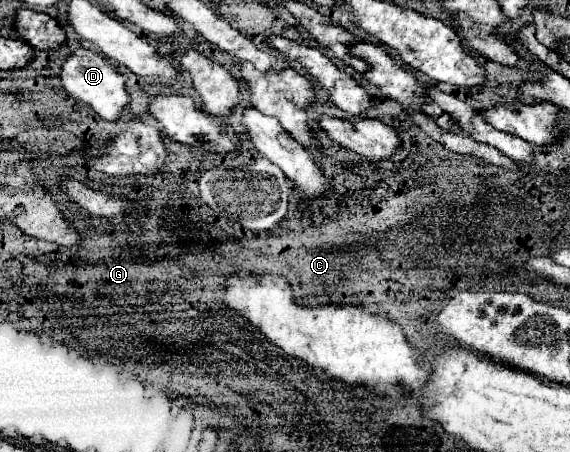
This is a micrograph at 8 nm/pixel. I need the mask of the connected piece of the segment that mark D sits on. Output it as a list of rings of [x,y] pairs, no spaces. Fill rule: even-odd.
[[[78,49],[66,59],[66,63],[62,67],[60,83],[66,93],[88,103],[106,121],[118,121],[122,111],[130,103],[130,95],[126,91],[126,83],[124,83],[122,75],[118,73],[118,67],[114,63],[110,63],[102,53],[96,53],[90,49]]]

